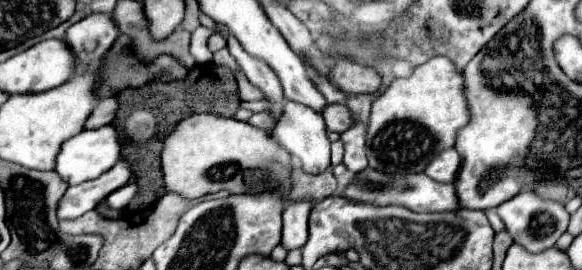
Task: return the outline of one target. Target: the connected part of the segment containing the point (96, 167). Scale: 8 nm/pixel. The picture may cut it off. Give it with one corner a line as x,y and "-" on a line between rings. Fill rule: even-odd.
102,126
98,130
82,130
80,134
72,136
62,144
62,150
56,158
56,168
54,172
70,186
82,184
86,180
94,180
106,170
110,170
120,158
120,144
118,144
118,134
112,126

